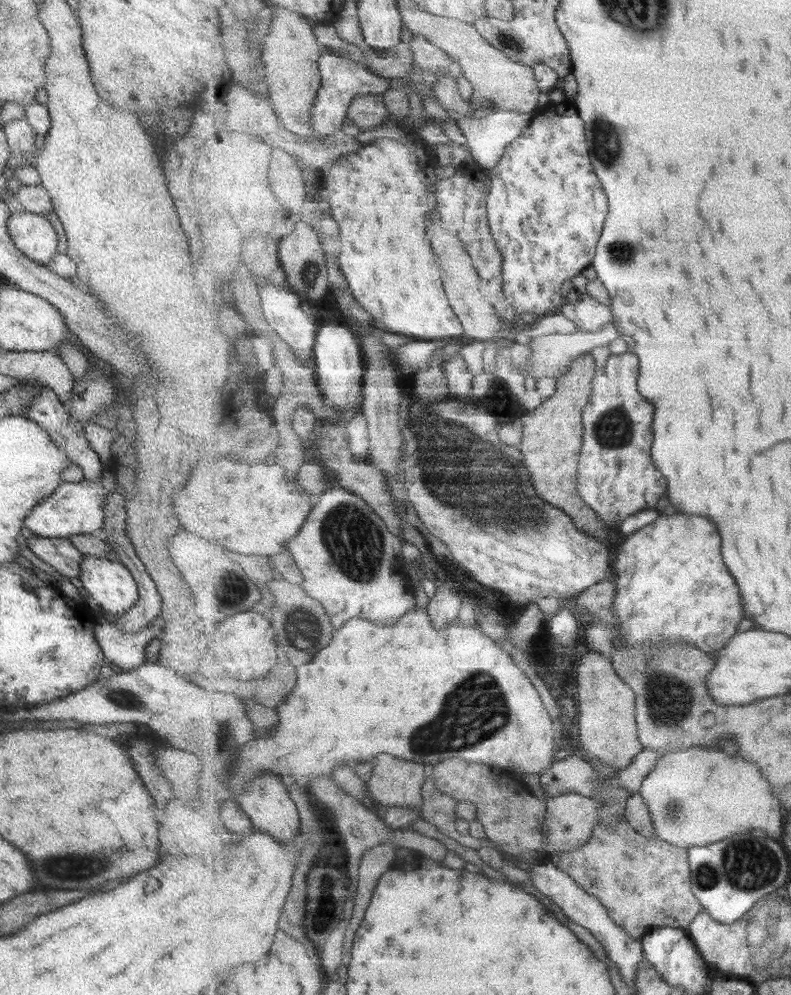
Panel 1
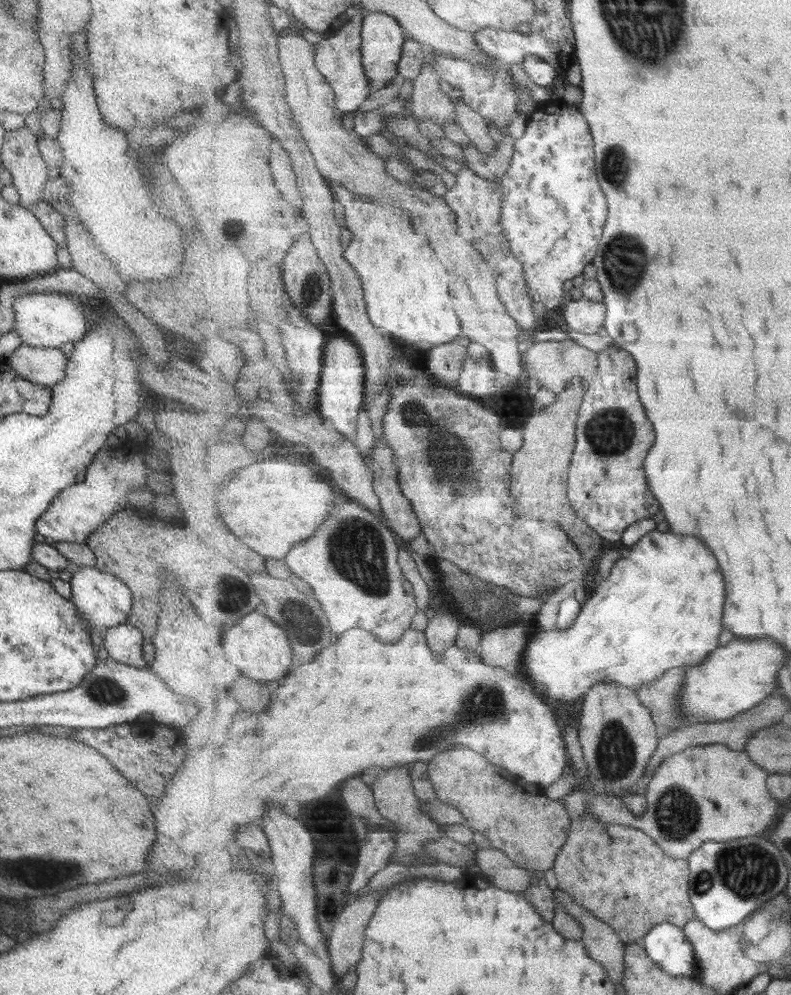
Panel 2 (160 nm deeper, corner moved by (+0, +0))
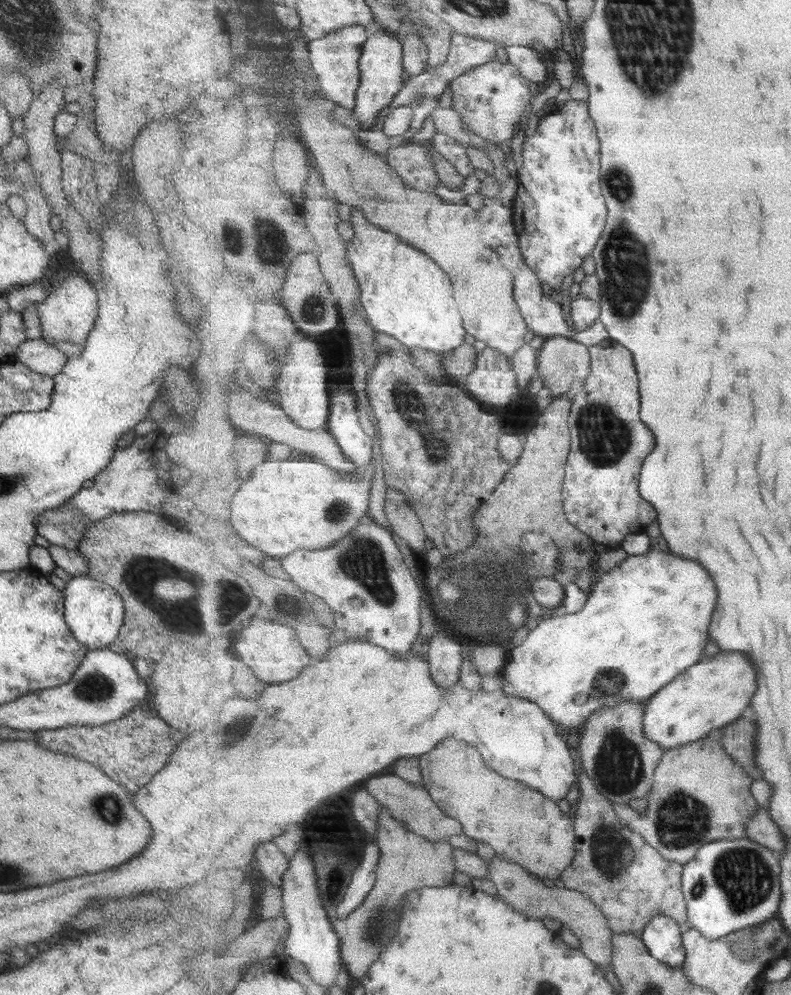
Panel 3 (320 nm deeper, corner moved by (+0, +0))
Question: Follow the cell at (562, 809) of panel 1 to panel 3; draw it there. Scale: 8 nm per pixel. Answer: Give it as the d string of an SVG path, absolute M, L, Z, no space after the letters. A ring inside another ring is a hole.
M710 735L664 754L643 810L617 802L614 807L621 822L642 834L666 859L686 865L704 844L747 836L749 820L762 808L751 792L755 780L725 751L718 735Z

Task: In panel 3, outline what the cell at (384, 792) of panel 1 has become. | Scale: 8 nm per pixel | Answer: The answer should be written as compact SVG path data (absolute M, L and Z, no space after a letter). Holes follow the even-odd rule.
M385 806L380 816L376 840L380 843L382 855L376 885L363 904L339 927L344 968L353 979L365 977L371 965L381 956L381 948L387 948L387 944L395 938L405 895L423 887L449 886L455 878L455 870L458 870L454 859L455 849L449 840L431 842L409 831L407 825L395 820Z

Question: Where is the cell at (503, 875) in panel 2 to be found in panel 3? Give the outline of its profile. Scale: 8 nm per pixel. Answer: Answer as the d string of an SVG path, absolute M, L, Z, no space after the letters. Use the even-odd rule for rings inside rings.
M498 855L490 863L488 878L495 884L497 893L502 899L515 910L535 918L543 919L548 916L567 925L578 937L579 948L587 958L591 958L592 962L597 963L604 970L606 966L612 966L614 932L602 910L586 894L565 886L562 888L545 886L539 876L524 869L520 864Z

